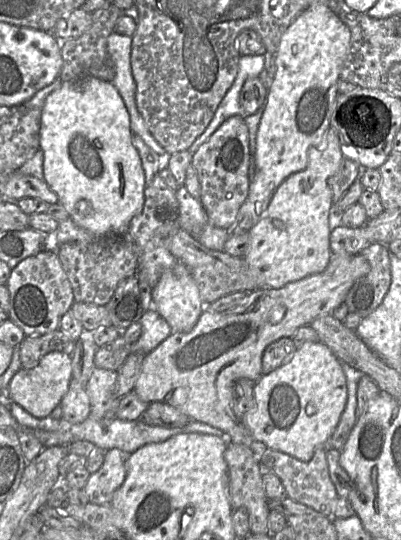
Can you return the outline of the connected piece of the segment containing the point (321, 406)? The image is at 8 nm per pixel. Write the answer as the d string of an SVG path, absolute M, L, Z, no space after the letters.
M306 342L298 348L291 360L268 374L262 374L254 385L253 406L241 422L260 446L286 453L308 462L315 450L324 446L334 432L346 407L348 387L341 361L324 343Z

